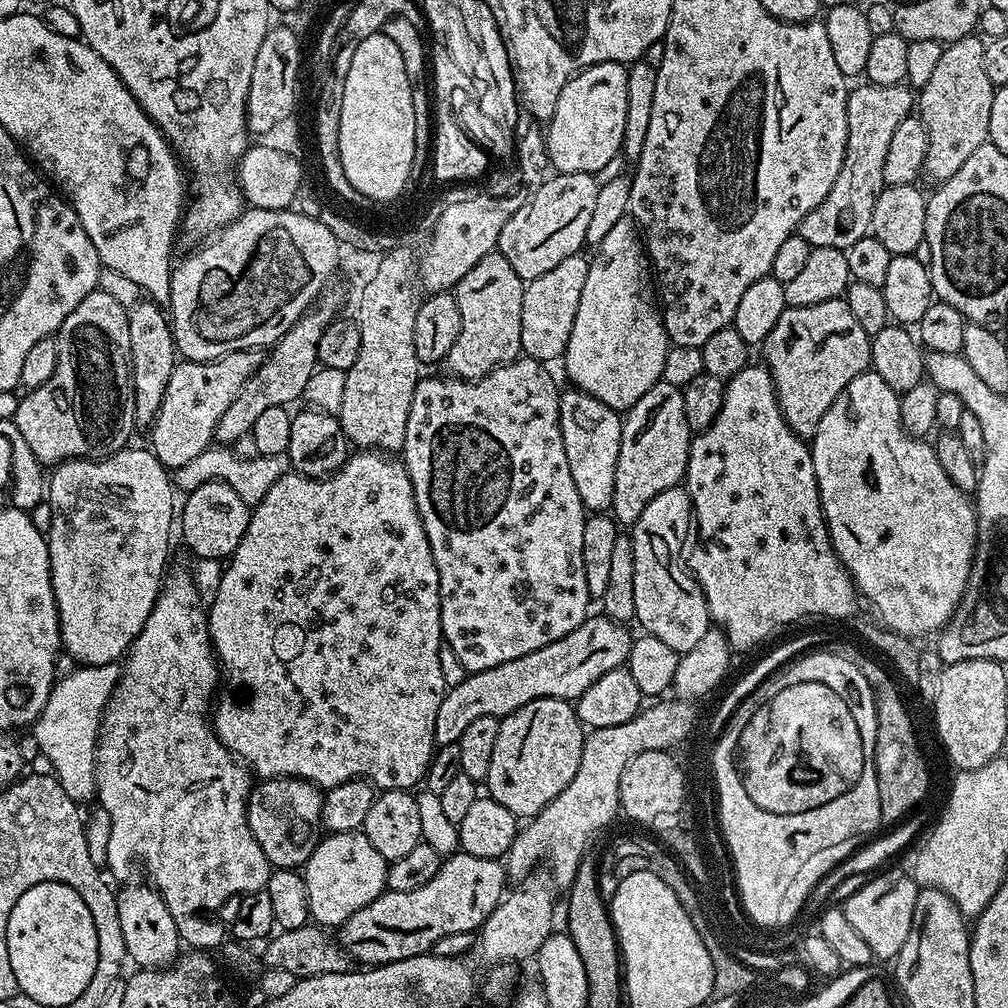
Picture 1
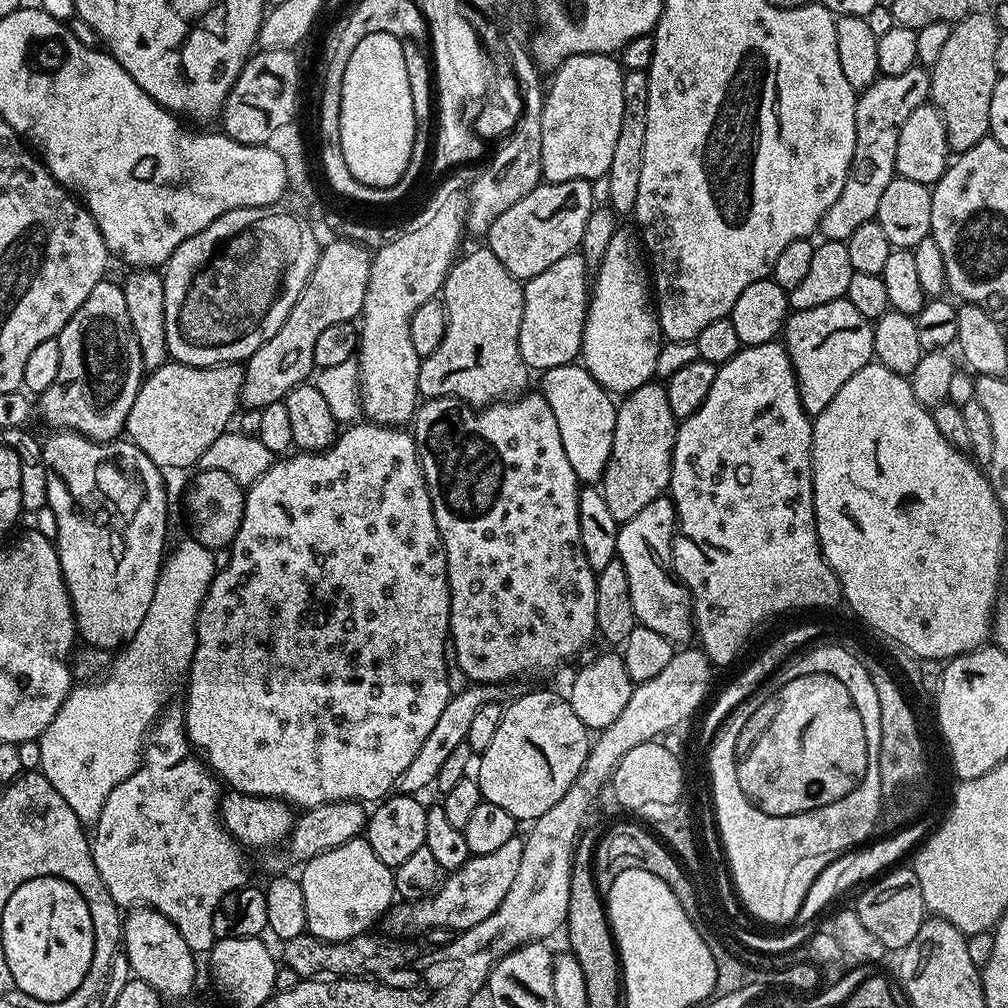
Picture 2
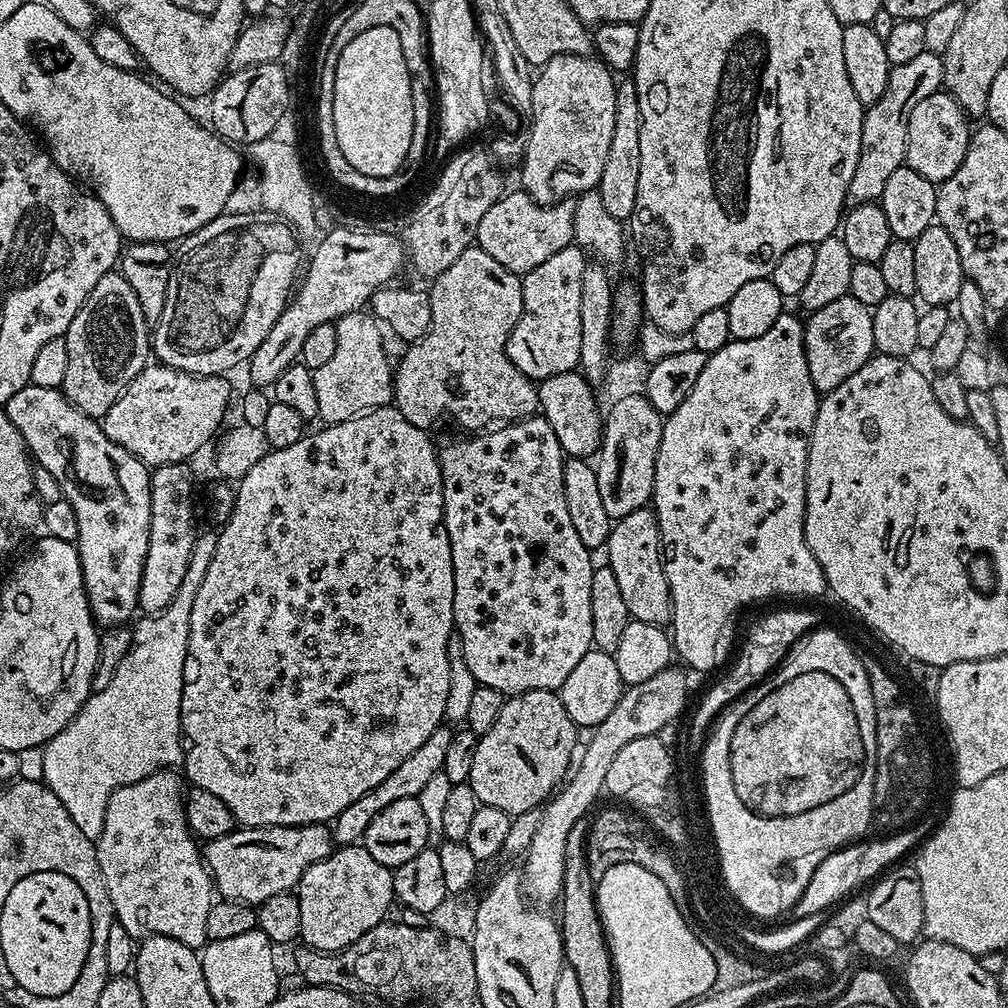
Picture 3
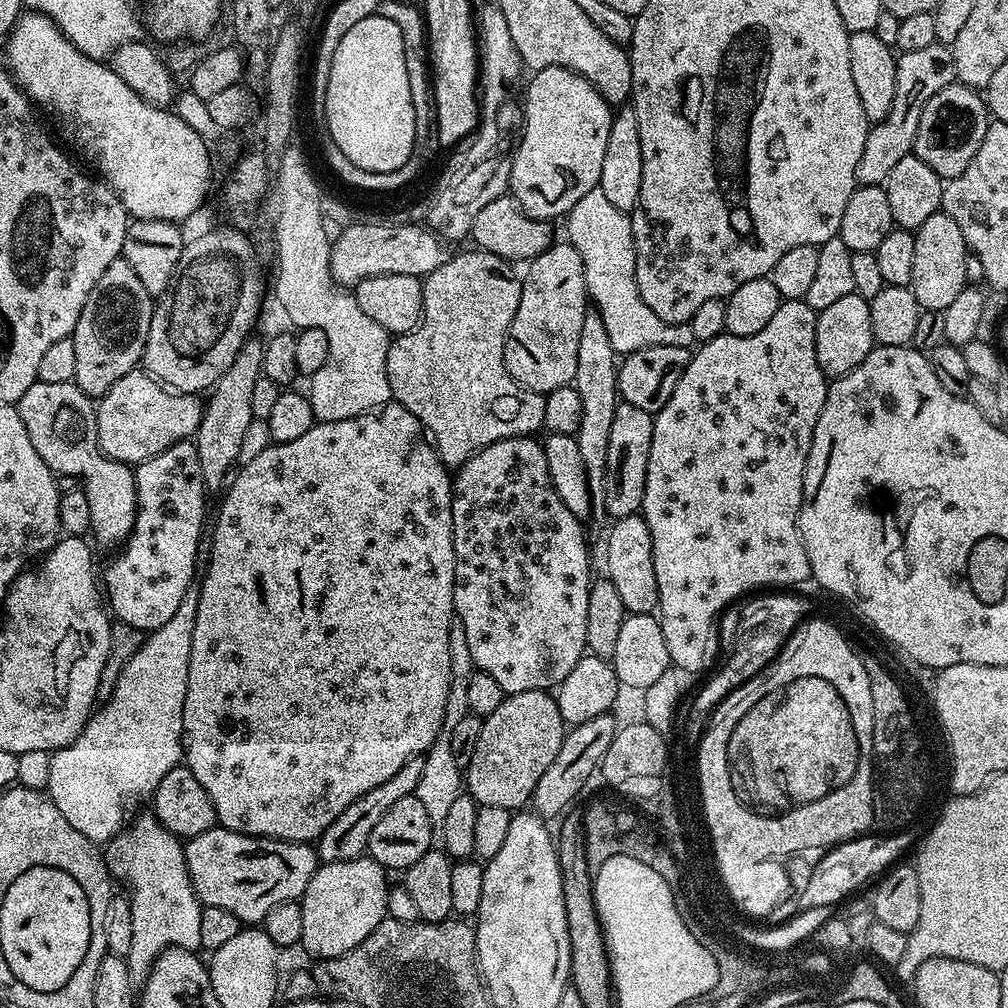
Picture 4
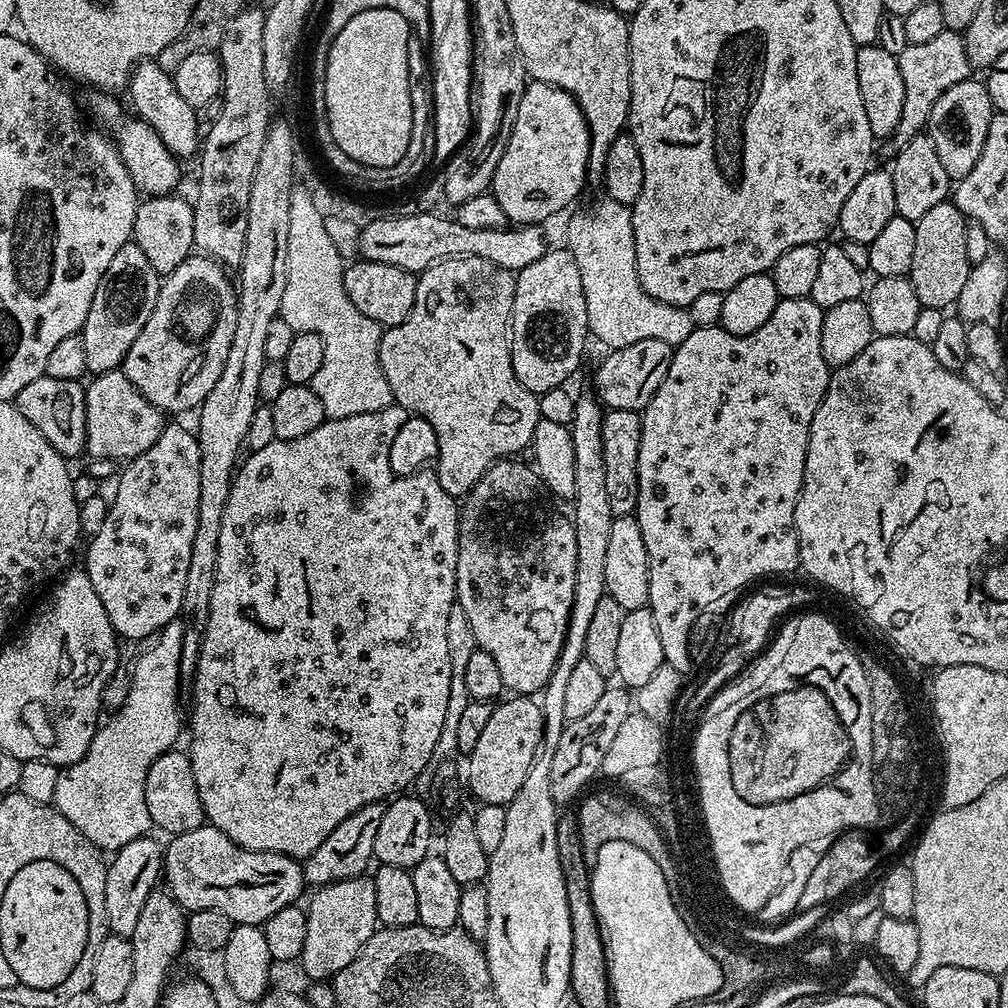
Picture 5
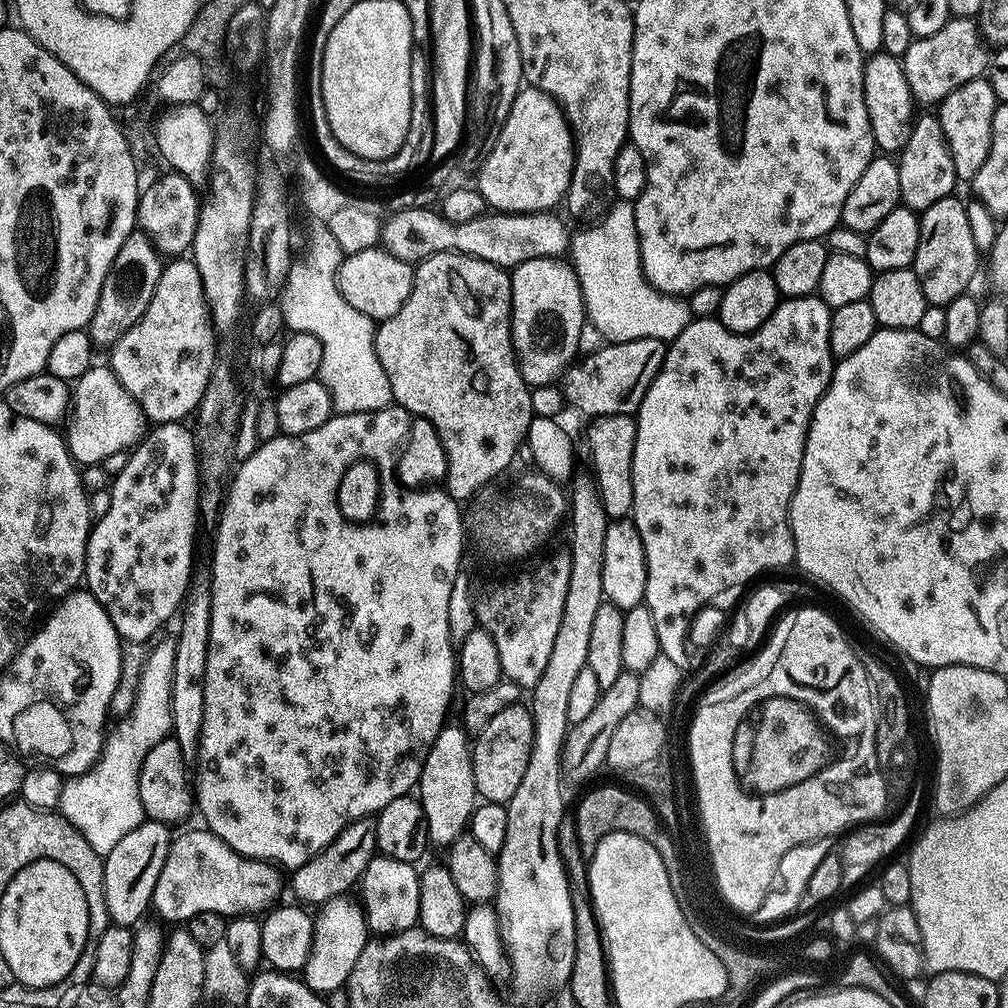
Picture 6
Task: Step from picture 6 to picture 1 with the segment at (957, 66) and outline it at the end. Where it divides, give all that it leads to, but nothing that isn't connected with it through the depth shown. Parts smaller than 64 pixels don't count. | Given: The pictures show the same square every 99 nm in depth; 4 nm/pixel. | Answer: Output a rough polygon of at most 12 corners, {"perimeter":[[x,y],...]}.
{"perimeter":[[907,83],[861,84],[846,102],[846,154],[800,223],[813,248],[869,235]]}

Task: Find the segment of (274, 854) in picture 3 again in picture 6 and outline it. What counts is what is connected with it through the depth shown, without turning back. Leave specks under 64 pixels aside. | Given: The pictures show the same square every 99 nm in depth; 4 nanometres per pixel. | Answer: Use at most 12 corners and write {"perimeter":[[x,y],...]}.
{"perimeter":[[212,832],[179,833],[151,911],[260,914],[279,901],[277,865]]}

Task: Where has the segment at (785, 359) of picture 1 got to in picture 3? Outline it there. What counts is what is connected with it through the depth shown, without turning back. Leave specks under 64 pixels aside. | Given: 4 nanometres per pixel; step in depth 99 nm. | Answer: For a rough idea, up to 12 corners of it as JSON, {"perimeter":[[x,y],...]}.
{"perimeter":[[850,295],[804,326],[810,382],[842,386],[874,355],[872,309]]}

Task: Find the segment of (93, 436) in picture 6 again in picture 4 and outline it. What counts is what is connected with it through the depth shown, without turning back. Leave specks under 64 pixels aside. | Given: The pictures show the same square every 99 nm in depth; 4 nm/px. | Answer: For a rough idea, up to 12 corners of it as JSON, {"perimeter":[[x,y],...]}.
{"perimeter":[[143,370],[95,405],[98,446],[129,466],[195,437],[204,404]]}

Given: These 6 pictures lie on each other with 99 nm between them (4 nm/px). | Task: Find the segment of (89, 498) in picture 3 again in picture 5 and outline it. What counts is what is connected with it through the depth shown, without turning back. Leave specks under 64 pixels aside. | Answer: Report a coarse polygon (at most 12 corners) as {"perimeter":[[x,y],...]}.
{"perimeter":[[40,376],[16,408],[62,454],[86,448],[85,385]]}

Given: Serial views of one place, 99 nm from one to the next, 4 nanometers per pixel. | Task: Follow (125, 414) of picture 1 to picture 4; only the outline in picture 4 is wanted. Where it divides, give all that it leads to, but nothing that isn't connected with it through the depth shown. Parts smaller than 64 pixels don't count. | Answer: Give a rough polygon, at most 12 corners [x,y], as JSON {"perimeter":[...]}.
{"perimeter":[[123,258],[72,331],[74,383],[99,398],[137,371],[154,298]]}

